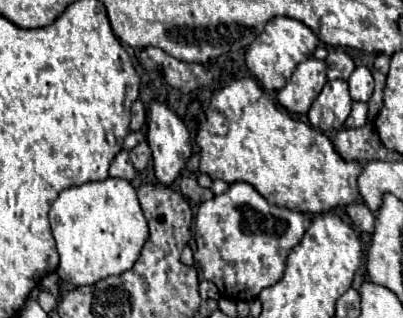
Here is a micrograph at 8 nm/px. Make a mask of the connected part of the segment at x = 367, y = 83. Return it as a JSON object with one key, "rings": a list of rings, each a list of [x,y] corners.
{"rings":[[[359,66],[353,70],[349,78],[349,94],[353,100],[367,102],[373,94],[373,76],[365,66]]]}

